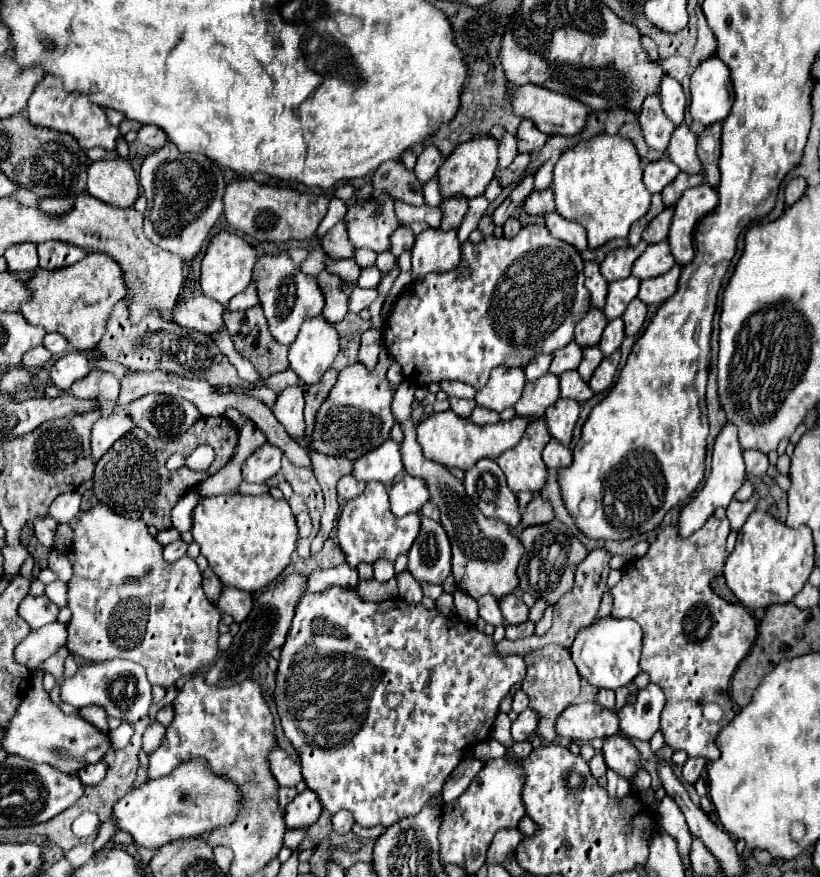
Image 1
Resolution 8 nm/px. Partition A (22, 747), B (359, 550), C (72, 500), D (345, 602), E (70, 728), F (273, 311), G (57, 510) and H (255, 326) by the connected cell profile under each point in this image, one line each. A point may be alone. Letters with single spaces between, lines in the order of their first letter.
A E
B
C G
D
F
H

